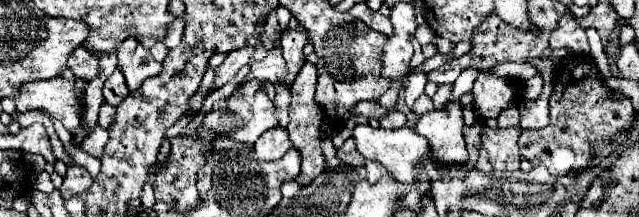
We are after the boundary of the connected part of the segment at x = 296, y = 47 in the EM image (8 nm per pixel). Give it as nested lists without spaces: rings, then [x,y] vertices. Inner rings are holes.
[[[300,26],[298,30],[288,30],[286,34],[282,34],[282,52],[284,52],[284,60],[286,60],[286,74],[278,78],[278,82],[282,82],[284,86],[290,86],[296,78],[296,74],[300,72],[300,68],[304,66],[304,54],[302,48],[306,44],[306,30]]]

